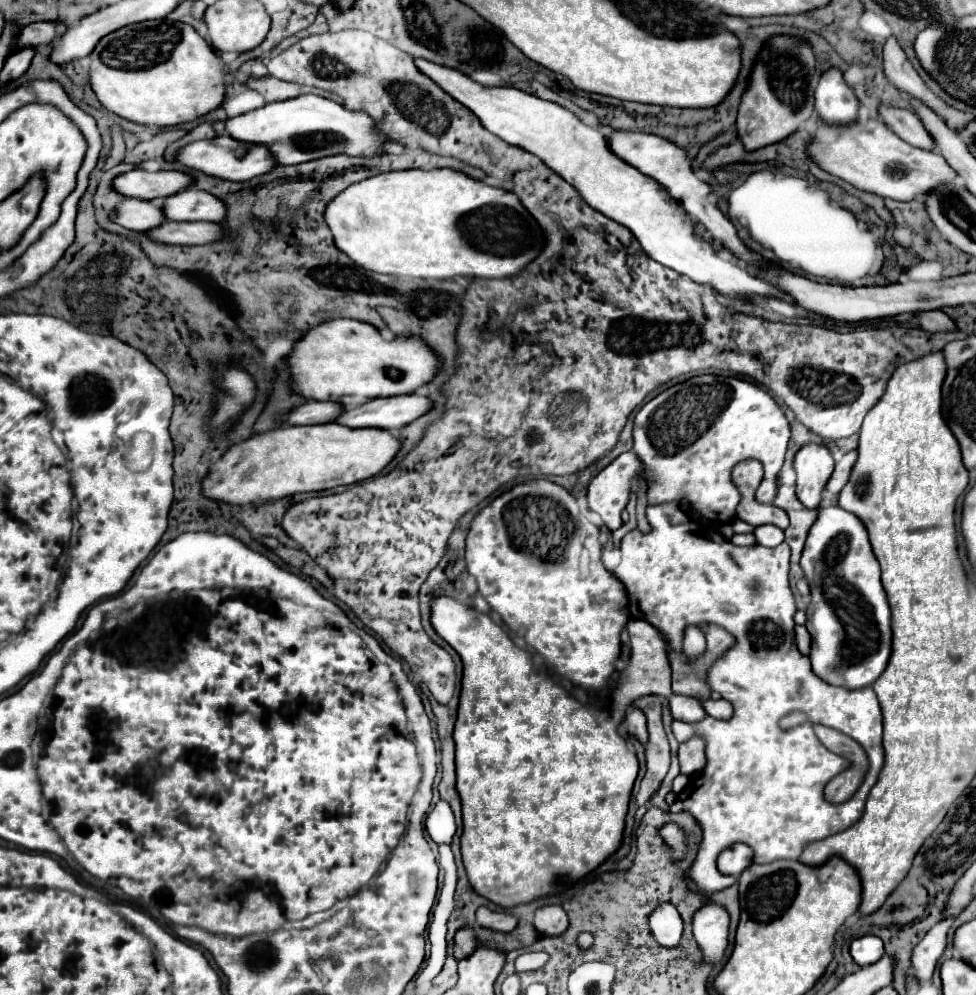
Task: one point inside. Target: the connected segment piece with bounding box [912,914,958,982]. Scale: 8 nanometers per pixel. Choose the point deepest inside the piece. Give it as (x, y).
(924, 959)

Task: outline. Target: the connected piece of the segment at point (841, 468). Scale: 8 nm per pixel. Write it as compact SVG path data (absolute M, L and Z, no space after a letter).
M852 450L852 452L848 452L848 454L844 454L838 462L836 462L836 468L834 468L834 474L830 476L830 480L828 480L828 492L832 492L832 494L838 494L842 488L844 488L844 484L848 482L848 478L850 478L850 472L852 472L852 466L856 464L856 458L858 458L858 454L856 454L856 450Z

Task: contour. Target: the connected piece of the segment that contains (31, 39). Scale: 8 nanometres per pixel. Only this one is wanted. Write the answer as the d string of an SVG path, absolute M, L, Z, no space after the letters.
M34 22L20 30L16 44L18 48L40 46L50 44L54 38L58 38L58 22Z

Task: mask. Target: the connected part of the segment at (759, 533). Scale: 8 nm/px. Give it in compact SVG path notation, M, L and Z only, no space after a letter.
M758 526L754 530L754 536L756 536L758 544L768 546L768 548L774 548L784 542L784 530L780 530L776 526Z

